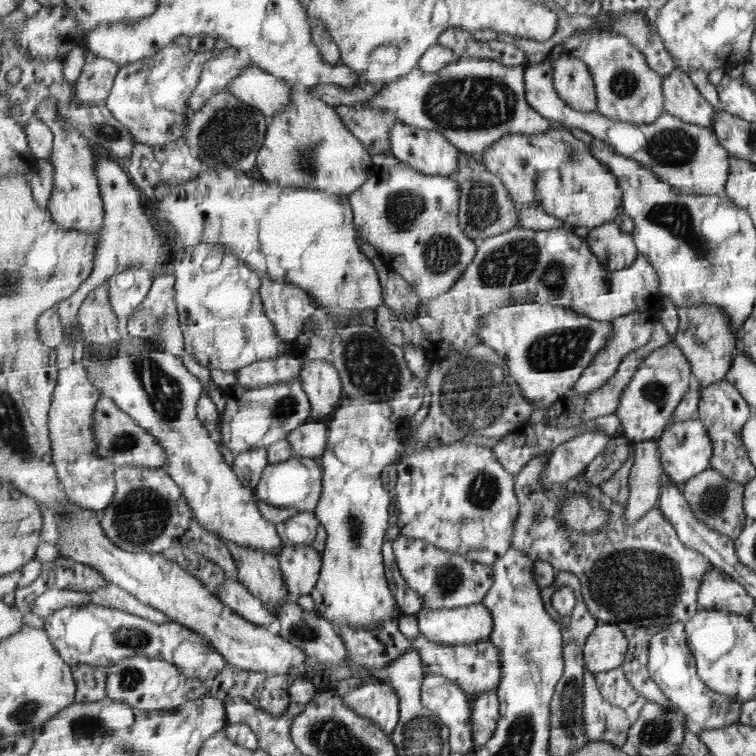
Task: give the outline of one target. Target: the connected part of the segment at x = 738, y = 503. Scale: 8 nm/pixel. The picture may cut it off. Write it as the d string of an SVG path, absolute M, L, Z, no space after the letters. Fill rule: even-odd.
M709 468L689 480L682 489L697 519L701 519L701 522L705 522L711 529L736 539L749 524L750 521L744 509L745 484L733 482L731 478L725 478L721 472Z

